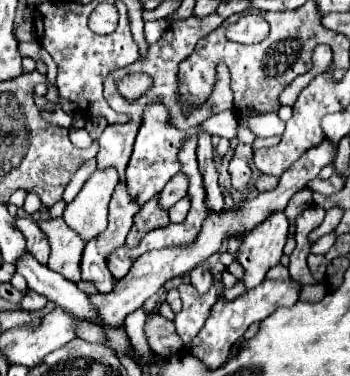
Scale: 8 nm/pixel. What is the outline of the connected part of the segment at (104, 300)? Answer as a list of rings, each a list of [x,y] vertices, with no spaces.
[[[324,142],[320,144],[318,148],[312,148],[308,150],[308,154],[302,154],[292,166],[290,170],[286,170],[286,174],[280,176],[280,182],[274,190],[270,192],[260,192],[254,200],[244,200],[238,210],[232,210],[232,212],[220,212],[220,214],[210,214],[204,224],[202,224],[202,230],[200,234],[196,236],[194,242],[186,244],[186,246],[170,246],[170,248],[162,248],[162,250],[152,250],[152,252],[146,252],[142,254],[134,266],[130,268],[130,272],[116,282],[112,294],[96,294],[96,298],[92,298],[92,302],[98,306],[100,310],[100,318],[112,326],[122,326],[124,324],[124,318],[138,310],[150,296],[154,296],[168,280],[176,278],[176,276],[184,276],[186,272],[190,272],[194,266],[198,266],[200,262],[204,262],[206,258],[210,258],[212,254],[216,254],[220,250],[220,244],[224,240],[230,240],[230,238],[242,238],[246,236],[248,232],[252,232],[258,224],[262,224],[272,212],[284,212],[284,208],[288,206],[290,198],[302,190],[312,178],[318,176],[318,172],[330,162],[334,154],[334,148]]]

